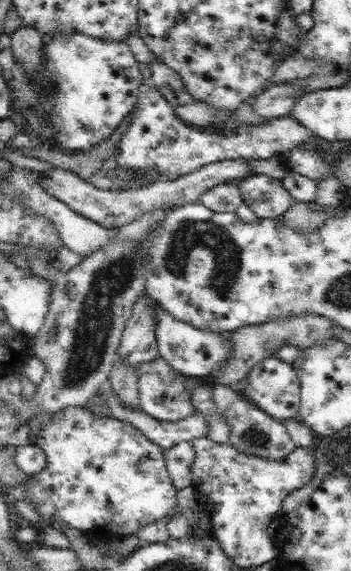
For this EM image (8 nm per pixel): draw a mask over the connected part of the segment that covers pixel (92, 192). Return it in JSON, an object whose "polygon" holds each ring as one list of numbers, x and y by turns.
{"polygon":[[228,159,218,161,204,167,198,171,190,172,180,176,175,180,158,179,150,184,144,184,138,188,130,187,123,191,98,189,92,182,84,181,80,176,72,171,61,169,50,169,41,173,41,182,39,184,55,198,63,201,72,211,82,214,84,217,99,223,104,228,116,229,133,222,141,213,152,210,172,209,200,202,201,195,212,187,226,183,230,179,244,179,253,175,248,160]]}

